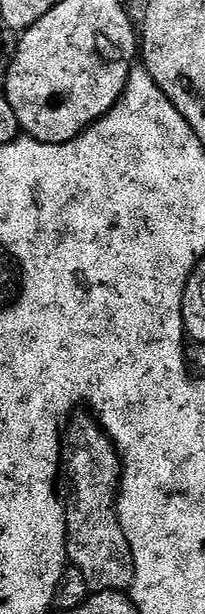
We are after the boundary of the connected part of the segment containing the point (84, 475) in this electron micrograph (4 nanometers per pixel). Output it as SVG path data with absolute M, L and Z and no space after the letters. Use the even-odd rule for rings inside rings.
M91 416L79 417L69 420L62 433L62 465L72 484L72 498L66 501L68 560L80 568L89 590L97 593L128 591L132 588L136 568L130 543L116 514L120 457L111 438Z

